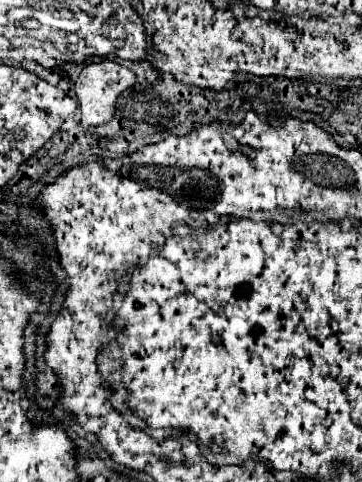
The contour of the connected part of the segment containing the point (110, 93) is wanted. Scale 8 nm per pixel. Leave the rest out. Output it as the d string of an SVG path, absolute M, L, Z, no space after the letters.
M113 60L87 64L75 82L75 92L77 92L77 100L79 100L79 110L81 110L81 126L89 128L89 126L107 124L115 116L117 96L131 84L135 84L135 74L131 70L119 66Z

